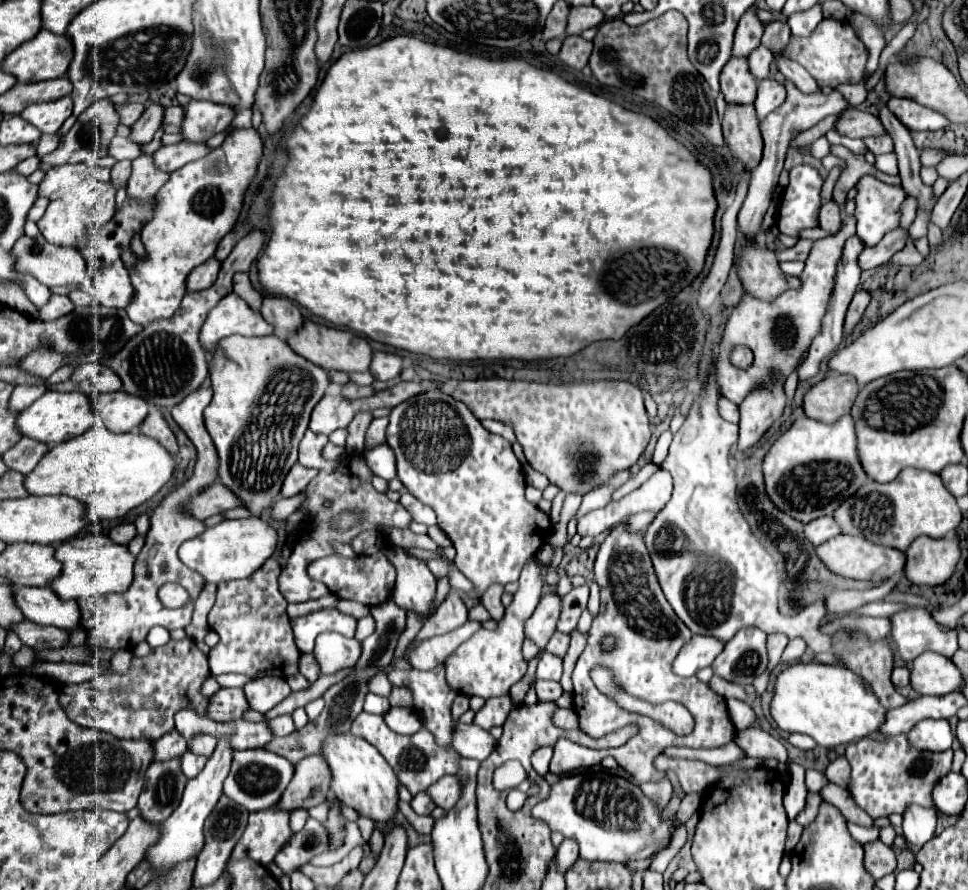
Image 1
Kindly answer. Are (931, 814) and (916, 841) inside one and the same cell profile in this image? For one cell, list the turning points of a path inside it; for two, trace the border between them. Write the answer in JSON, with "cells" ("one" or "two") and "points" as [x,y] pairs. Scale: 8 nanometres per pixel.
{"cells":"one","points":[[921,828]]}

